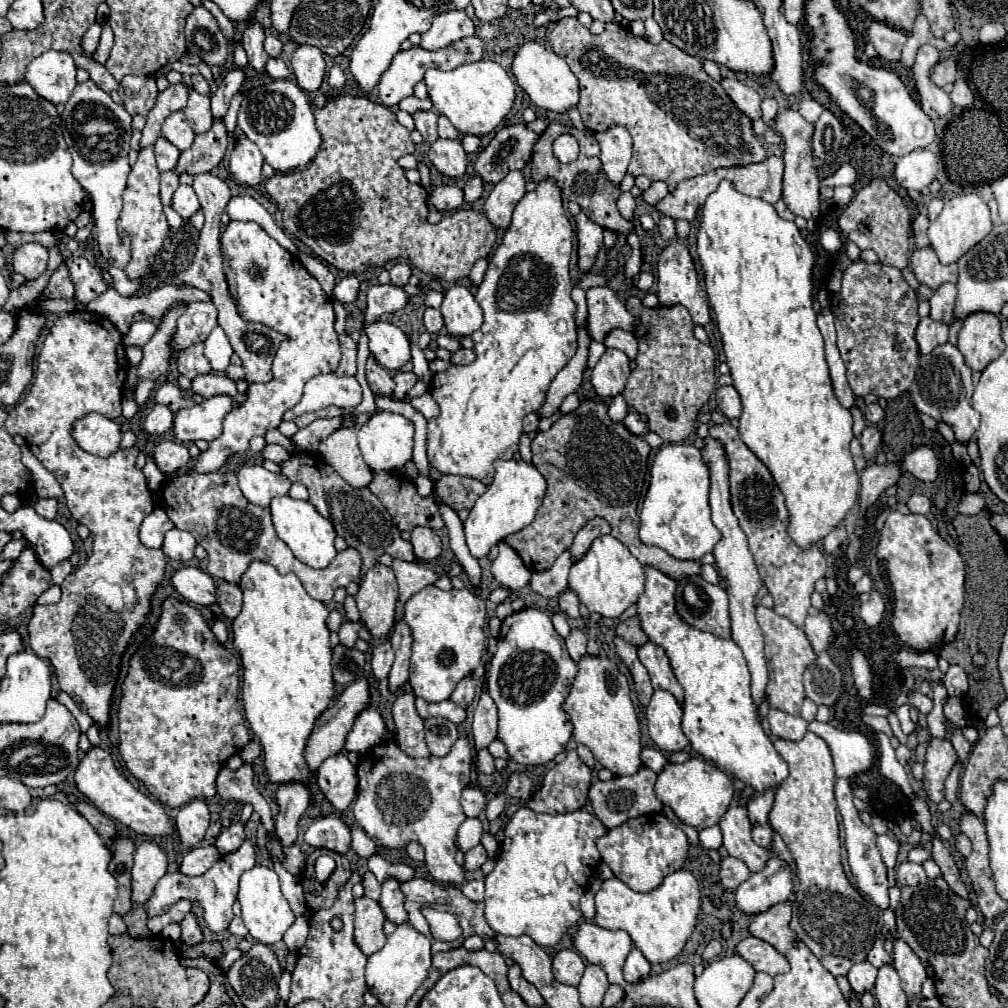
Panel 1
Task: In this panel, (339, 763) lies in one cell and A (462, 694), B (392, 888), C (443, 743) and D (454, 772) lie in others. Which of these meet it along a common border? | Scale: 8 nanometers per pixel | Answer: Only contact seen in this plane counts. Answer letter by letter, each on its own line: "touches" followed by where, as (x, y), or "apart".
A: apart
B: apart
C: apart
D: touches (356, 786)

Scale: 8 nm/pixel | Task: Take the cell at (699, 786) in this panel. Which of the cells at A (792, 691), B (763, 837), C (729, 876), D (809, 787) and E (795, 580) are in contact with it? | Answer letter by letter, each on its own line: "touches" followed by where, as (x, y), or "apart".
A: apart
B: apart
C: apart
D: apart
E: apart

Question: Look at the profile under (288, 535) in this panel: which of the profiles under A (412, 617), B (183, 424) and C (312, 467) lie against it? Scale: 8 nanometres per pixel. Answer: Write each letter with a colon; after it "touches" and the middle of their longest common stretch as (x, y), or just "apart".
A: apart
B: apart
C: touches (323, 516)

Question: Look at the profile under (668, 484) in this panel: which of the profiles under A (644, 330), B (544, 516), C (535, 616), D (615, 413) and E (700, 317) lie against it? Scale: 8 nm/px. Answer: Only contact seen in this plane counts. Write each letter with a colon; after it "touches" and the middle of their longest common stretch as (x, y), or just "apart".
A: touches (673, 442)
B: touches (660, 547)
C: apart
D: apart
E: apart

